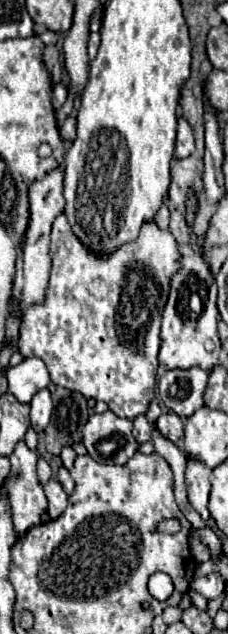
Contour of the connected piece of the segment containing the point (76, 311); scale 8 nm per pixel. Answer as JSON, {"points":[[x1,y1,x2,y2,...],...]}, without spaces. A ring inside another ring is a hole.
{"points":[[59,214,53,222,51,230,51,274,49,274,49,286,45,290,45,302,37,306,29,306,25,310,21,330,19,330,19,352,23,356,39,356,51,374,51,382,69,390,81,392,85,398,103,400,109,410,113,410,117,416,135,418,139,414,147,412,149,402,155,398,155,376,157,376,157,352,161,346,161,314,153,310,153,322,149,322,149,330,137,338,137,342,121,342,117,338,117,302,121,302,121,290,129,286,129,274,145,274,149,282,153,282,153,290,157,290,157,298,161,302,167,302,169,296,169,282,171,276,181,268,181,252,177,248,177,242,169,230,163,230,153,222,145,222,141,226,141,232,137,240,127,242,125,246,117,248,113,254,95,252,89,246,85,246,71,230,65,214],[123,356,131,356,129,368,123,368]]}

